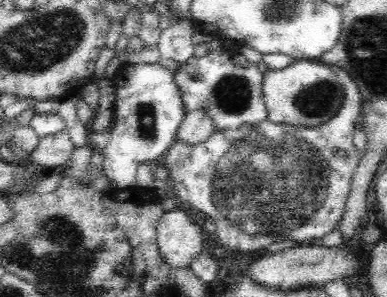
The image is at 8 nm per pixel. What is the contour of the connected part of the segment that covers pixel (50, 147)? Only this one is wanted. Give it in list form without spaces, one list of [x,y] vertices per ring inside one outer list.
[[[68,131],[44,137],[36,145],[36,149],[30,153],[32,165],[40,167],[40,169],[46,169],[46,171],[60,171],[72,159],[74,149],[76,147],[72,145],[72,141],[68,137]]]

